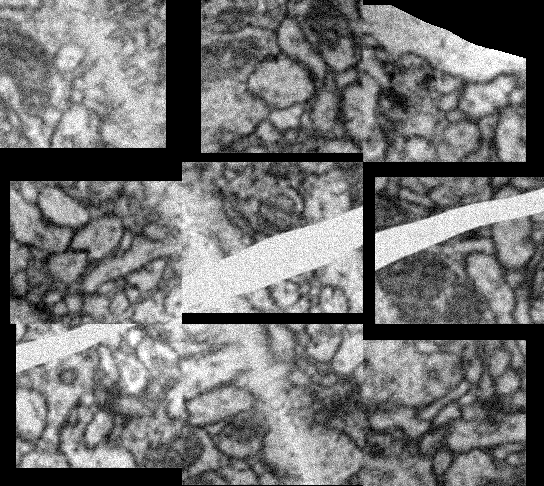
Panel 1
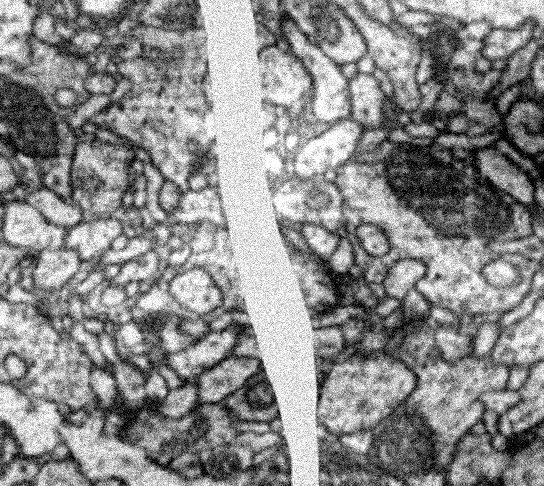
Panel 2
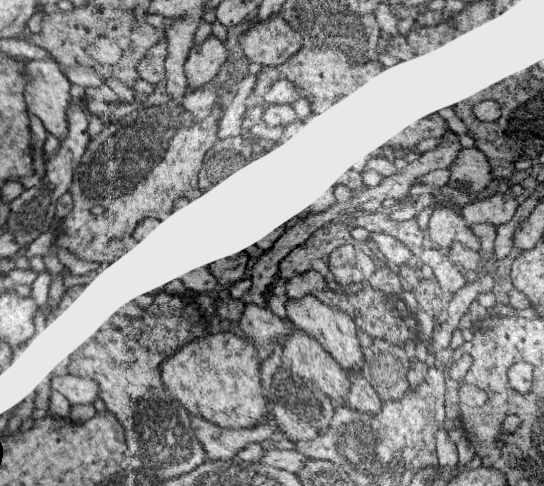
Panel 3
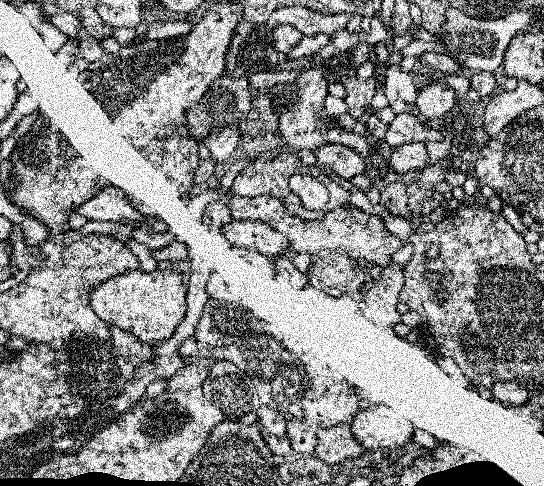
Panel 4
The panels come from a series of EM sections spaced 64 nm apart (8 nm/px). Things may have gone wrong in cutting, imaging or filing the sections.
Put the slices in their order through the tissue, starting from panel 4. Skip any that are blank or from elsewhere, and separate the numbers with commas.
4, 3, 1, 2

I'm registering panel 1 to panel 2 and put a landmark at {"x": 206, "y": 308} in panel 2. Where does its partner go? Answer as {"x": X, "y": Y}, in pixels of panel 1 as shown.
{"x": 200, "y": 332}

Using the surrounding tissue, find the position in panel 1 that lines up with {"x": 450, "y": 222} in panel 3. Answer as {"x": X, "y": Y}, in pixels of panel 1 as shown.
{"x": 101, "y": 226}

